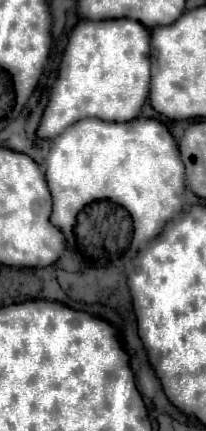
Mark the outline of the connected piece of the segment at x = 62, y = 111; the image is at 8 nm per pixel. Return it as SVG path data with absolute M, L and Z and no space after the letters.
M130 18L80 20L74 36L68 42L68 48L64 50L60 74L52 88L50 102L44 110L38 136L54 138L60 132L64 132L70 124L86 116L98 116L102 120L134 120L140 116L148 92L150 92L150 28Z

